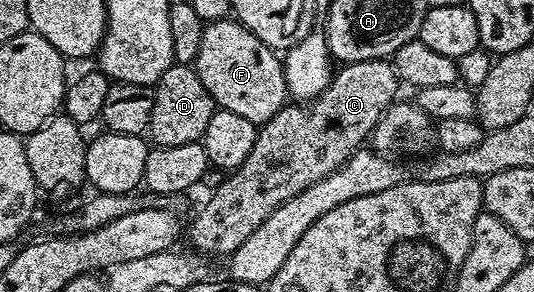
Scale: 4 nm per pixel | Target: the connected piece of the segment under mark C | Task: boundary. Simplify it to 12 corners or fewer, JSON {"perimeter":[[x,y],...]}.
{"perimeter":[[388,59],[345,63],[257,130],[186,239],[231,256],[341,167],[397,102]]}

